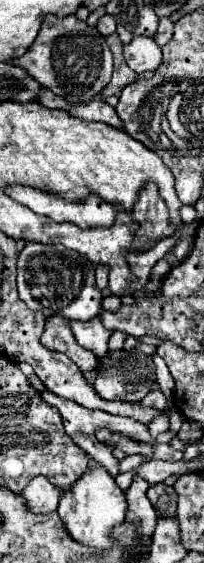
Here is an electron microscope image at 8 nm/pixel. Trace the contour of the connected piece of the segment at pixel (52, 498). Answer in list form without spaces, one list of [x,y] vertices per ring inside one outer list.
[[[37,476],[33,478],[25,490],[21,492],[21,496],[27,500],[29,510],[33,512],[55,512],[59,506],[59,496],[61,496],[61,488],[53,486],[45,476]]]

